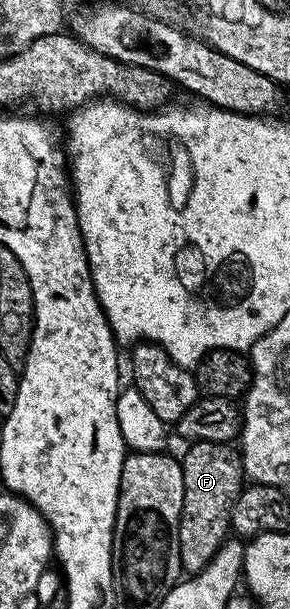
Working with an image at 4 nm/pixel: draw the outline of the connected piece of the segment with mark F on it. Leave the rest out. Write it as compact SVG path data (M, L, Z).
M196 442L189 448L191 450L180 458L184 472L184 504L178 525L178 539L180 564L187 575L193 575L208 565L231 533L230 513L244 489L244 471L239 451L233 445L225 442Z

